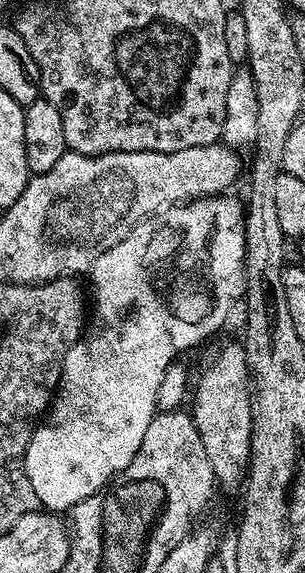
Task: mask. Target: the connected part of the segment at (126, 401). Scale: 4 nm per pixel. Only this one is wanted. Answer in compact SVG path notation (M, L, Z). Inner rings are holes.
M211 197L209 199L195 199L193 203L179 205L177 207L168 207L164 211L159 211L158 214L153 215L150 219L144 220L140 225L136 225L136 229L132 229L132 233L128 233L128 237L124 237L124 241L120 241L120 245L114 245L108 253L104 253L104 257L100 257L100 261L94 263L94 268L88 273L88 279L94 282L94 299L92 295L92 326L85 332L84 341L79 341L72 345L72 349L68 349L68 353L64 357L64 365L62 366L62 376L56 388L56 394L52 399L52 406L49 408L48 414L44 421L39 422L34 429L34 435L30 438L30 444L26 450L26 476L28 481L32 481L32 489L36 489L36 497L39 504L47 512L66 513L71 507L74 507L80 501L84 501L88 497L97 495L99 491L107 486L106 483L117 477L132 461L132 457L140 449L140 441L144 441L144 433L148 433L148 425L154 419L158 406L156 405L156 392L160 390L160 381L164 381L164 373L168 373L168 365L172 365L181 355L181 351L186 351L189 347L194 347L197 343L205 341L209 335L214 335L226 323L226 318L230 315L230 310L234 306L239 306L240 300L245 296L245 260L246 260L246 232L248 230L248 223L246 223L246 215L242 212L242 207L234 199L226 199L230 197Z

